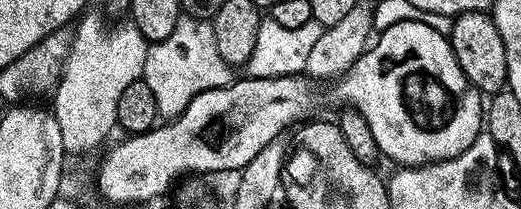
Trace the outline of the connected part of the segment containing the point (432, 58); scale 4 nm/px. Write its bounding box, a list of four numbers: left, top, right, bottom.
[336,19,483,167]

